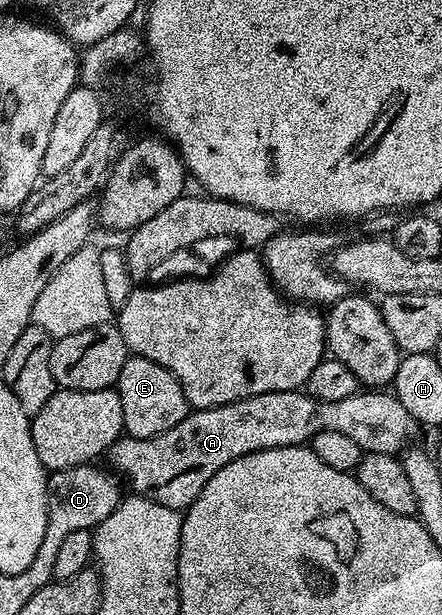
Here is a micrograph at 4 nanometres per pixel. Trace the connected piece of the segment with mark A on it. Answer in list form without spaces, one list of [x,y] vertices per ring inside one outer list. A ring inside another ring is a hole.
[[[363,389],[358,395],[344,397],[342,401],[321,401],[302,390],[270,391],[238,399],[220,407],[192,410],[181,421],[177,421],[173,429],[165,429],[165,433],[157,433],[157,437],[144,439],[120,437],[111,446],[109,458],[112,463],[110,466],[122,476],[125,483],[127,478],[127,483],[131,486],[130,490],[134,494],[143,495],[169,509],[183,513],[201,493],[201,489],[205,489],[209,477],[213,477],[217,469],[225,469],[225,465],[229,465],[229,461],[237,457],[245,457],[249,453],[274,447],[301,447],[310,444],[311,439],[322,431],[345,433],[345,437],[357,441],[357,445],[365,453],[372,451],[398,456],[414,440],[411,438],[414,437],[415,430],[417,430],[415,419],[405,410],[405,405],[397,401],[395,394],[387,389]]]

